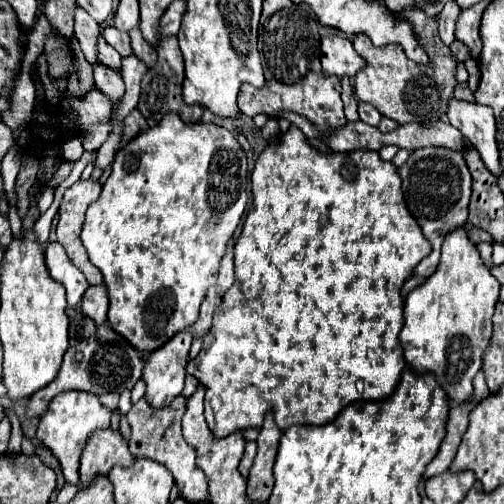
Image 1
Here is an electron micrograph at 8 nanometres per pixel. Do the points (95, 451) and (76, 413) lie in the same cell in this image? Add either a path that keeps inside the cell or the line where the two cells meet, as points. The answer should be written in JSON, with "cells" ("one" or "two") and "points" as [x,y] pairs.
{"cells":"two","points":[[78,485],[80,484],[80,458],[82,452],[84,452],[86,444],[88,444],[88,440],[92,437],[93,433],[110,428]]}

